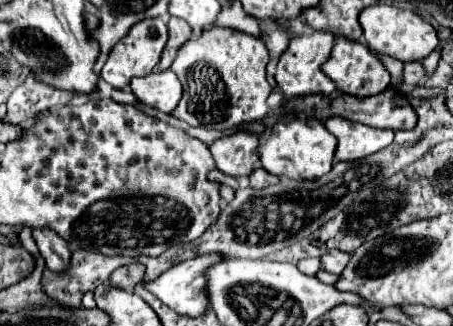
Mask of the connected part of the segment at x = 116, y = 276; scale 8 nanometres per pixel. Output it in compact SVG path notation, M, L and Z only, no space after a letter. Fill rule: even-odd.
M131 263L113 271L109 281L113 287L119 287L123 291L133 291L133 287L143 281L143 275L145 275L145 267L141 263Z

